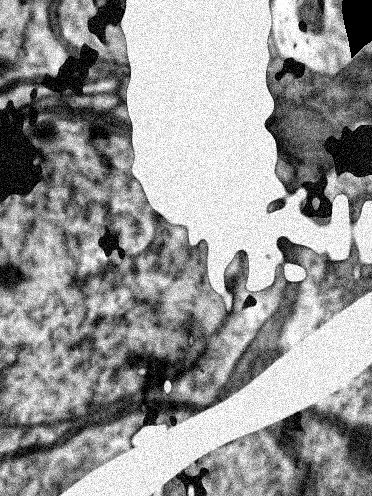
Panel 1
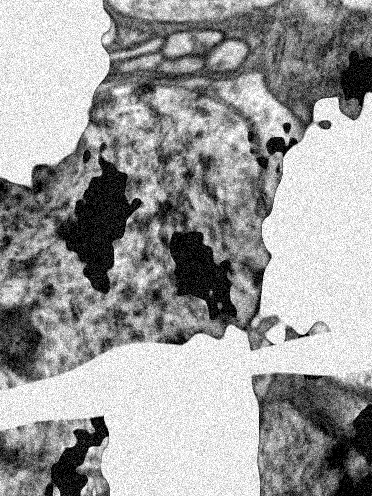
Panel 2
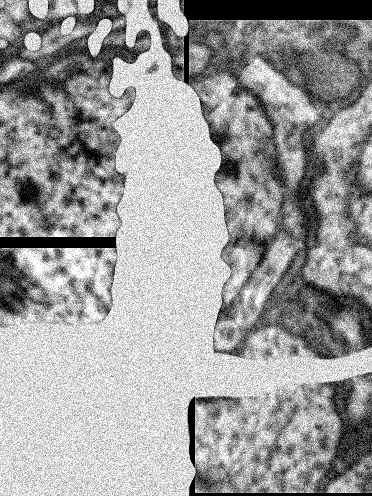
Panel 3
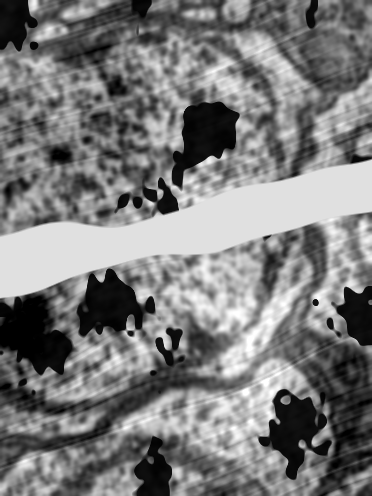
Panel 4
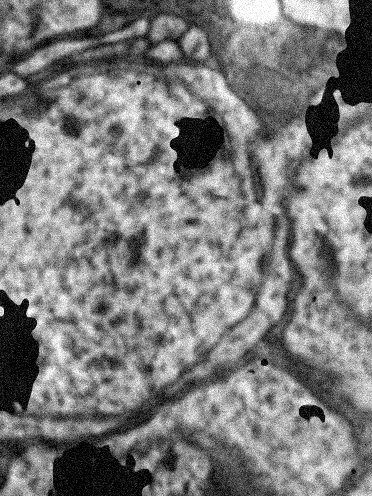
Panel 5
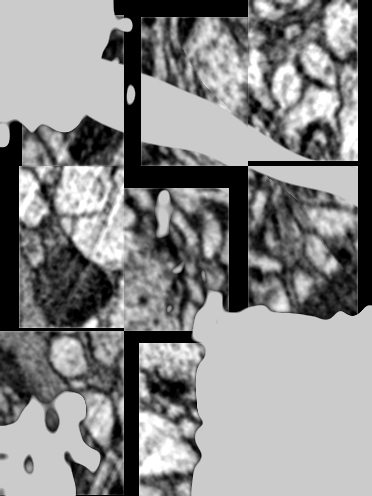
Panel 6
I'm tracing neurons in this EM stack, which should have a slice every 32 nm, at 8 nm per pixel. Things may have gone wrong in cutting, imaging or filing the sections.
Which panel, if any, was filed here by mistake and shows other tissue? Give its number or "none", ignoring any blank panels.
6

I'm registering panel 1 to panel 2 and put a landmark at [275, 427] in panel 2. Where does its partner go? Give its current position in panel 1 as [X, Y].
[249, 443]

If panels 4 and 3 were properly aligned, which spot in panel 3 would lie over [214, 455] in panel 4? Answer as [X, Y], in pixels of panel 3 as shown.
[220, 468]

